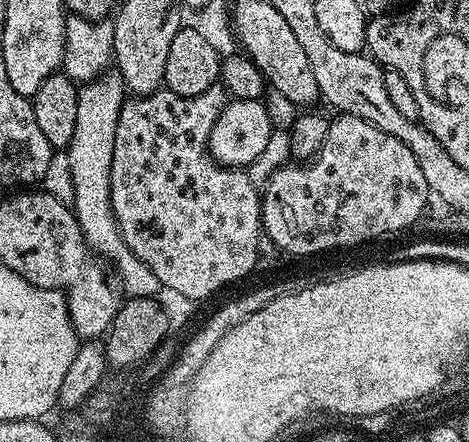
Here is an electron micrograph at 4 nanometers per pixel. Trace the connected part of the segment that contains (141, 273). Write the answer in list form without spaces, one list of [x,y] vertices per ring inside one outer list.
[[[115,70],[105,71],[79,89],[78,119],[74,122],[74,134],[66,149],[68,172],[72,175],[70,207],[76,214],[76,220],[89,249],[110,262],[120,278],[123,291],[129,297],[155,297],[161,291],[158,278],[154,278],[154,270],[150,270],[150,266],[146,266],[142,258],[138,258],[128,249],[110,206],[110,166],[114,162],[114,130],[118,126],[118,114],[125,99],[124,81]]]

